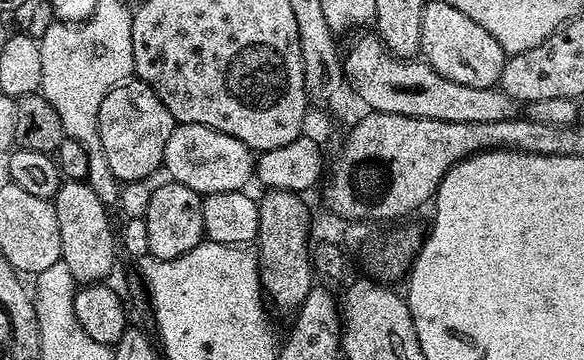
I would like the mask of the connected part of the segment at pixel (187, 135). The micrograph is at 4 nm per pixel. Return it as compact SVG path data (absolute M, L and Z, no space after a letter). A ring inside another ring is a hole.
M181 123L175 124L172 135L168 135L168 147L164 147L162 156L165 172L170 172L169 180L203 195L245 190L252 181L255 160L255 154L240 139L232 139L232 135L224 135L212 127Z

